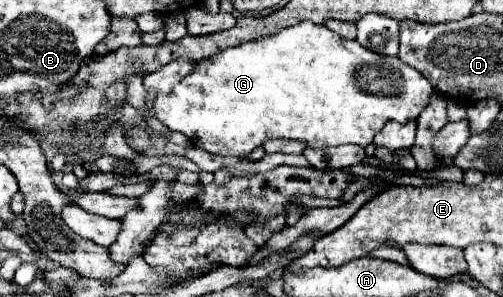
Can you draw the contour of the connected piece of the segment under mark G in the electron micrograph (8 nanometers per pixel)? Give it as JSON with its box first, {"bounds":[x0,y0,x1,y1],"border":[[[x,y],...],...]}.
{"bounds":[152,21,434,157],"border":[[[302,21],[274,35],[226,49],[206,61],[202,59],[196,63],[192,77],[184,77],[176,83],[172,93],[156,93],[152,111],[172,131],[184,133],[192,145],[212,155],[248,157],[260,143],[276,137],[304,141],[314,149],[338,147],[344,143],[366,147],[386,121],[394,119],[406,123],[416,119],[428,105],[432,93],[434,89],[428,79],[402,59],[372,53],[358,41],[336,35],[326,25]]]}

